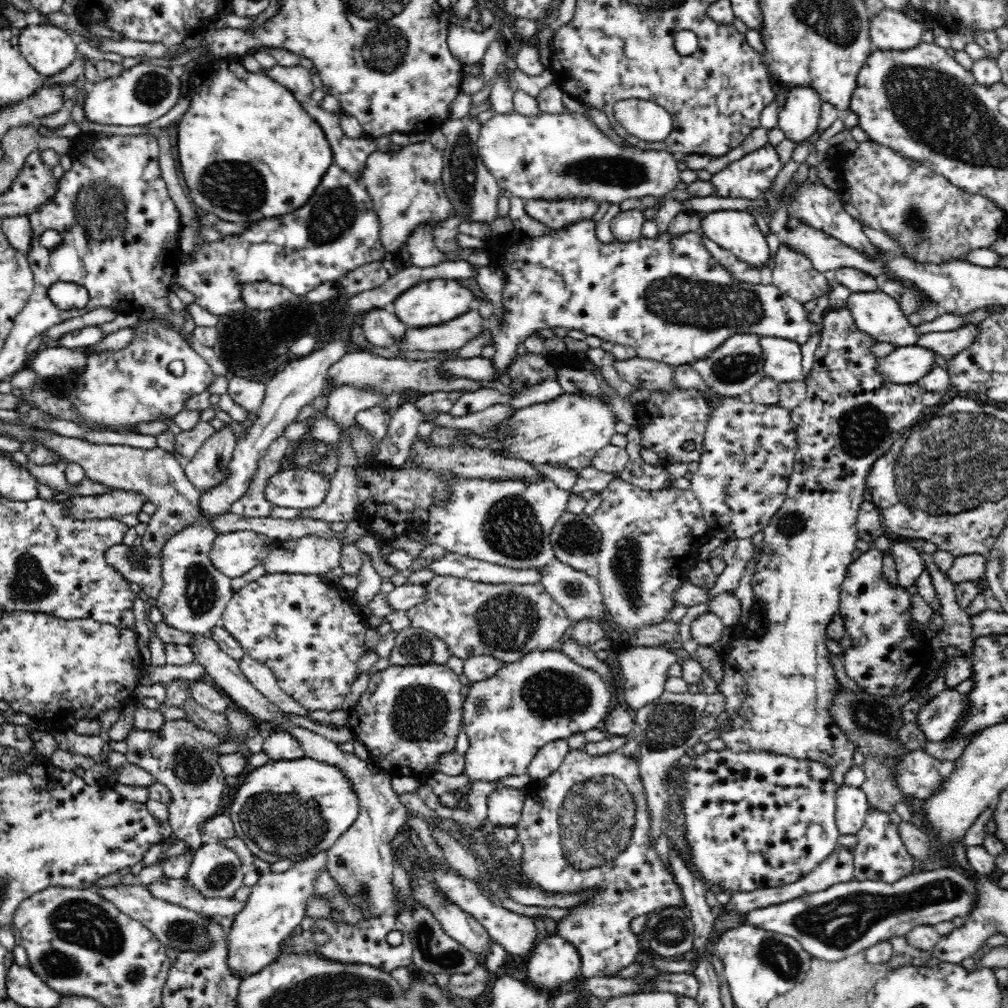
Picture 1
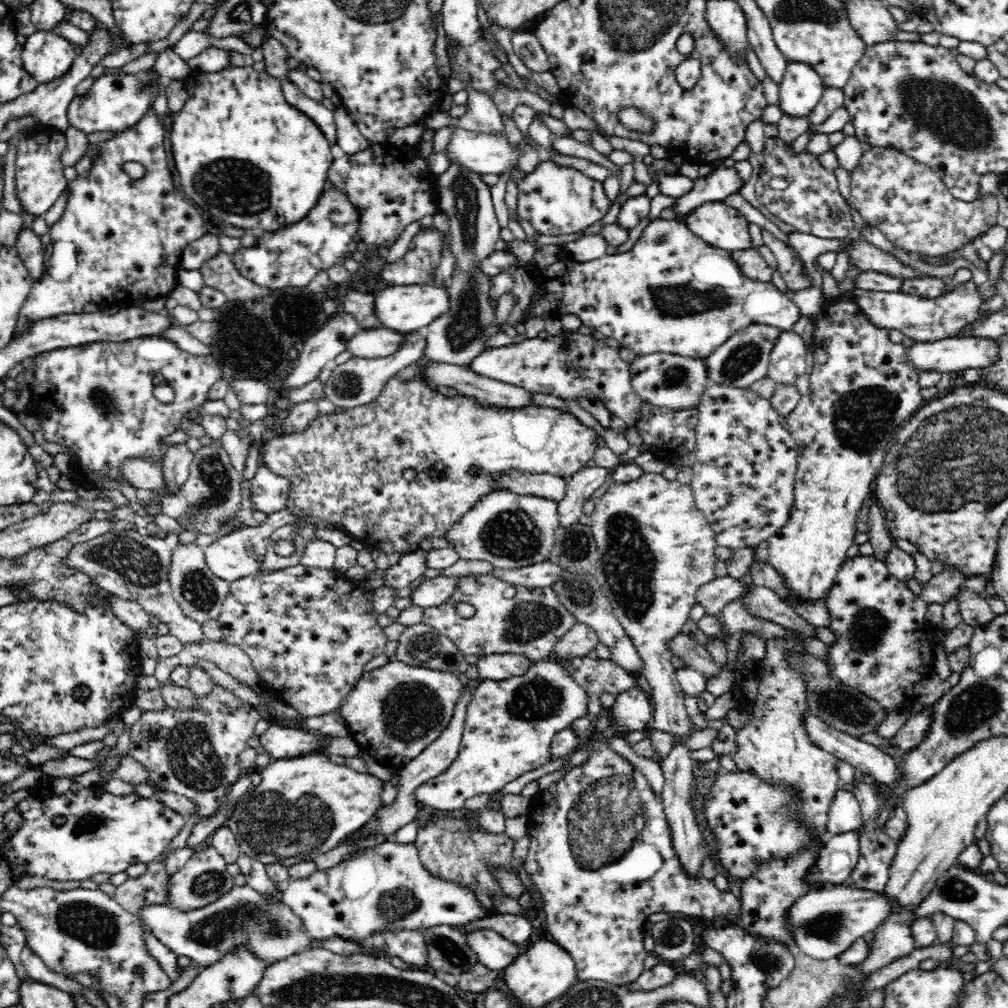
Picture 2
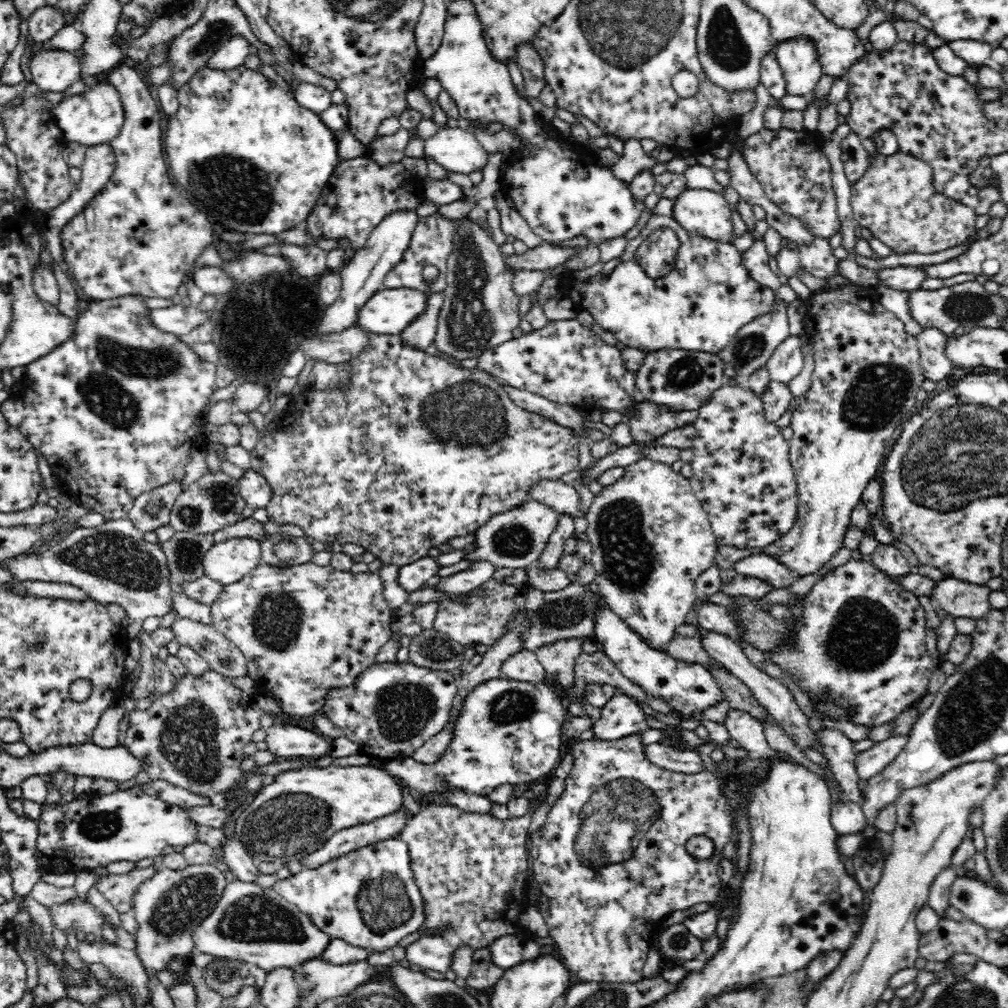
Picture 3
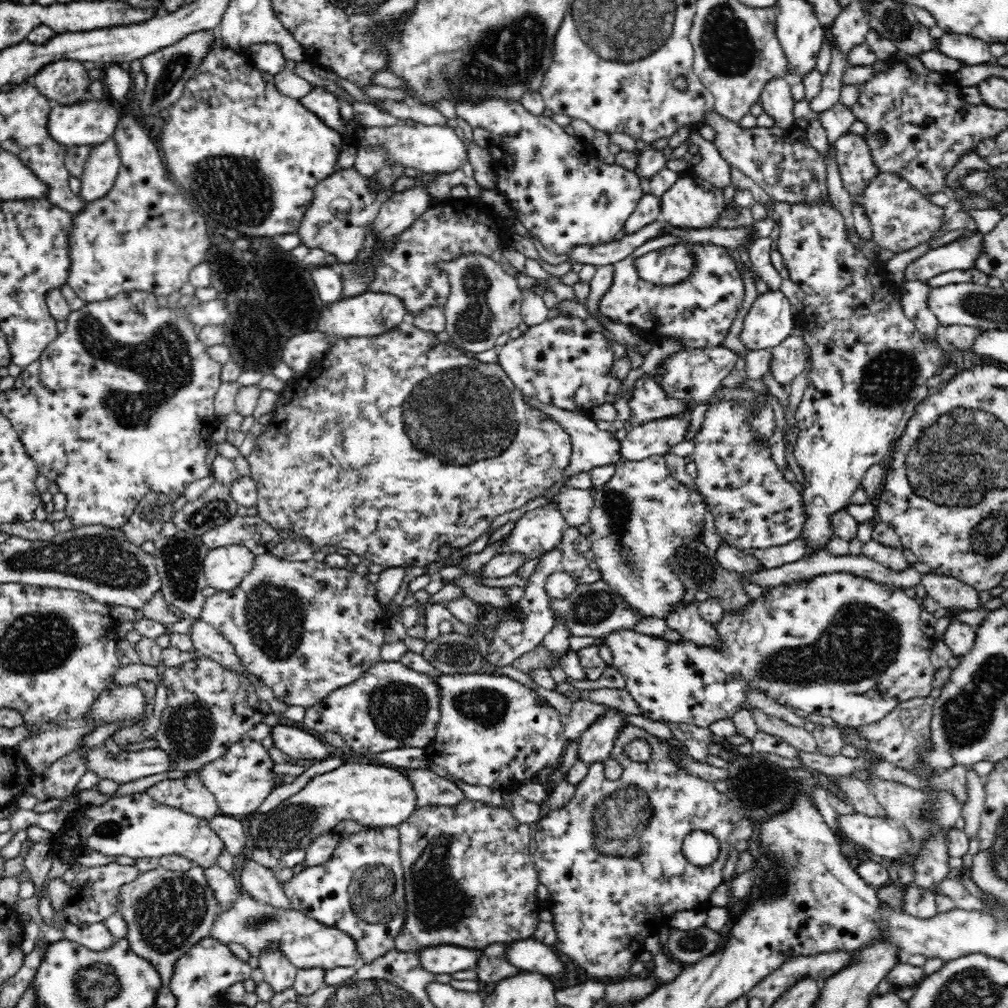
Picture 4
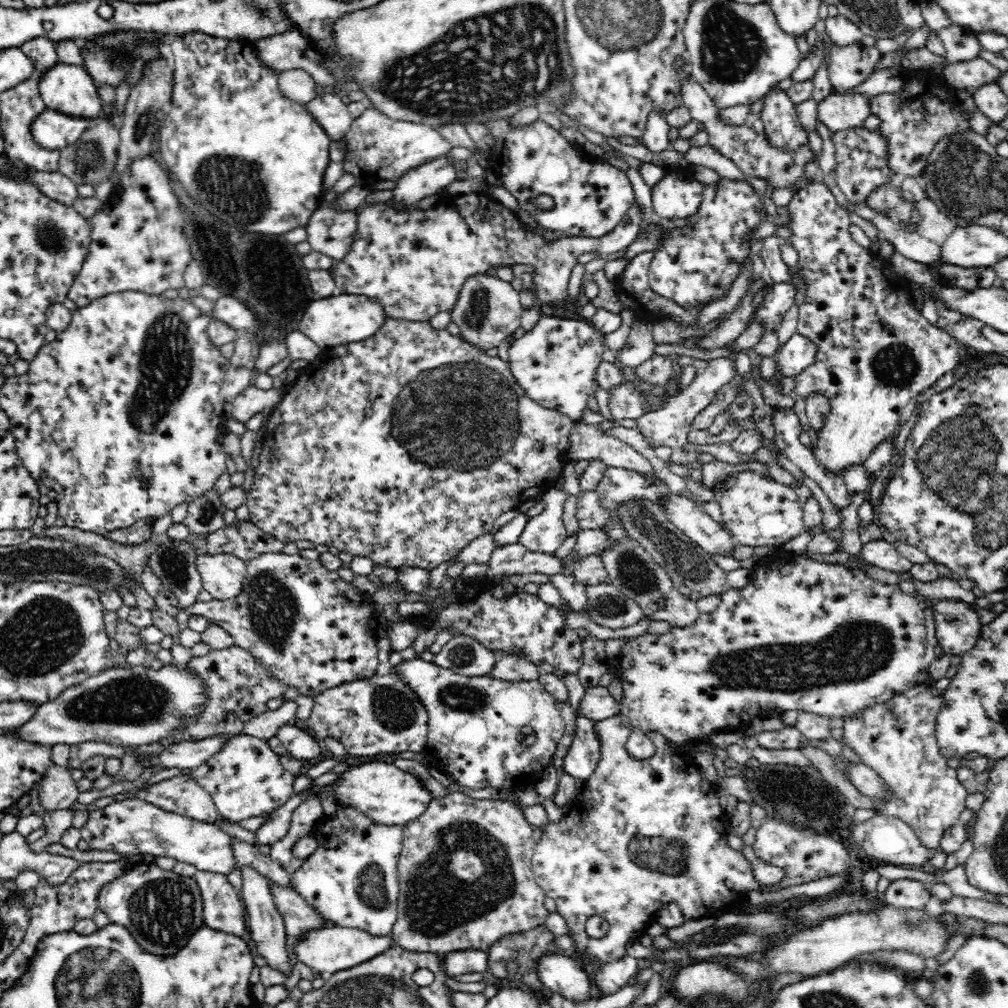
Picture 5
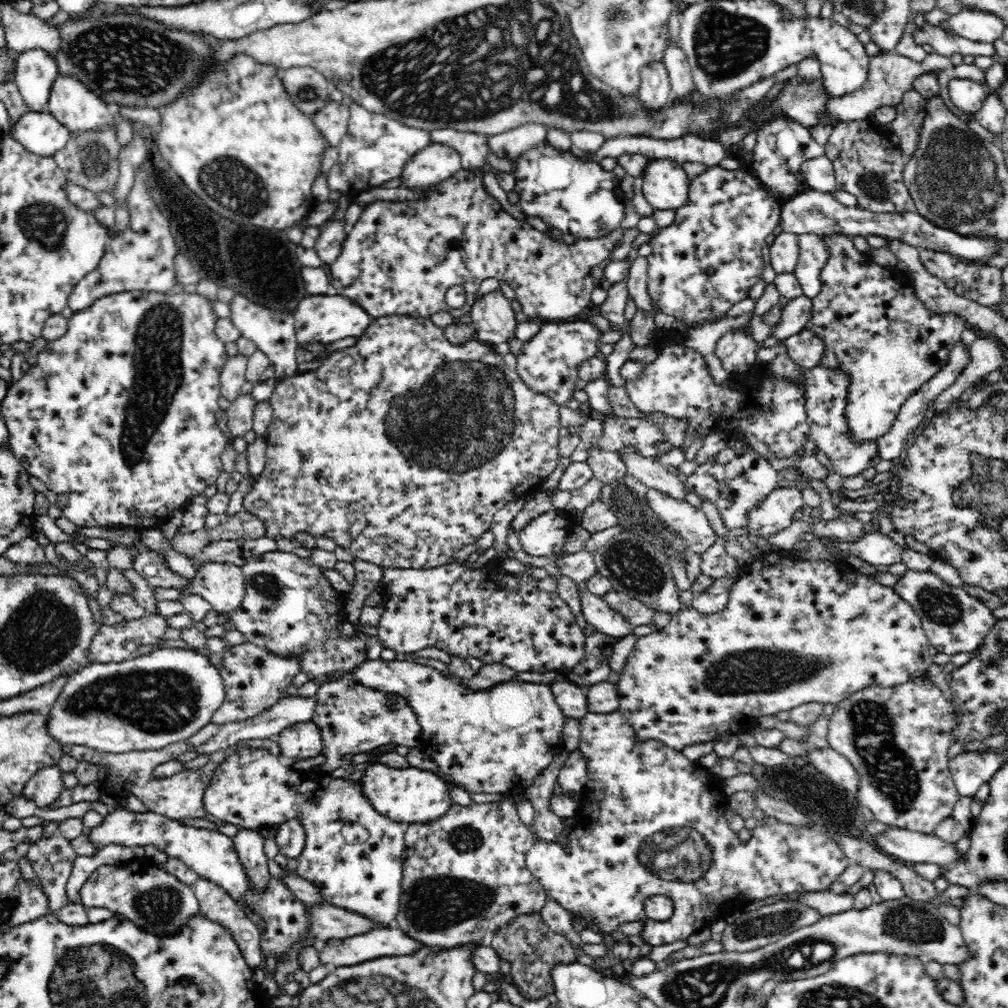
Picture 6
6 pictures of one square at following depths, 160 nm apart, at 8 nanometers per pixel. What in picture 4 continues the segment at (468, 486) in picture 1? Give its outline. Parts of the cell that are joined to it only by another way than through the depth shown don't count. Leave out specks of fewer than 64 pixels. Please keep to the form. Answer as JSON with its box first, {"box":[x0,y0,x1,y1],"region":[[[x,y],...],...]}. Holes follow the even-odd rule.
{"box":[500,501,567,559],"region":[[[550,501],[517,520],[500,553],[522,553],[526,559],[541,557],[561,545],[567,525],[557,504]]]}

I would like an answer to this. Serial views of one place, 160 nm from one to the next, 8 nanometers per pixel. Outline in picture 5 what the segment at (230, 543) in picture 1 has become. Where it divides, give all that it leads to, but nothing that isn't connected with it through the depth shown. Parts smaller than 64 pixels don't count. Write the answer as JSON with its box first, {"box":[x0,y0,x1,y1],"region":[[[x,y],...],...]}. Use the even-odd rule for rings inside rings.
{"box":[197,554,247,602],"region":[[[230,554],[197,556],[203,590],[216,602],[233,601],[242,593],[247,562]]]}

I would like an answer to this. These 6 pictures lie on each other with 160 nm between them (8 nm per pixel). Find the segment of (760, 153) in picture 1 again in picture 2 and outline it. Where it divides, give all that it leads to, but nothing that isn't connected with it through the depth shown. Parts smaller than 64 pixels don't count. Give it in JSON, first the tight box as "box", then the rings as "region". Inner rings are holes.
{"box":[670,166,743,216],"region":[[[720,166],[709,175],[694,181],[691,192],[674,200],[670,208],[676,216],[686,215],[704,202],[724,201],[727,196],[738,193],[742,187],[743,182],[734,167]]]}

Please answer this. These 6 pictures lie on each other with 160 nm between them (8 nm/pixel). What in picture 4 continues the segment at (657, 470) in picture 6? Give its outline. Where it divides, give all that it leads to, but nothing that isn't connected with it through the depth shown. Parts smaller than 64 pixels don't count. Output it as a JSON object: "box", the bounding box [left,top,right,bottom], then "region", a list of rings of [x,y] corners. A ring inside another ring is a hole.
{"box":[527,397,624,503],"region":[[[529,397],[527,401],[532,406],[536,406],[545,411],[546,414],[553,416],[558,422],[561,423],[562,428],[570,435],[570,443],[572,443],[572,452],[570,452],[570,464],[564,470],[564,476],[562,480],[553,484],[544,492],[543,497],[546,503],[552,501],[552,499],[559,494],[560,490],[565,486],[567,478],[578,474],[578,472],[584,472],[592,470],[592,468],[600,465],[614,465],[624,463],[623,456],[620,454],[621,441],[616,439],[612,433],[608,430],[601,430],[596,425],[596,421],[589,418],[584,413],[578,413],[578,411],[560,410],[552,405],[545,405],[539,402],[537,399]]]}

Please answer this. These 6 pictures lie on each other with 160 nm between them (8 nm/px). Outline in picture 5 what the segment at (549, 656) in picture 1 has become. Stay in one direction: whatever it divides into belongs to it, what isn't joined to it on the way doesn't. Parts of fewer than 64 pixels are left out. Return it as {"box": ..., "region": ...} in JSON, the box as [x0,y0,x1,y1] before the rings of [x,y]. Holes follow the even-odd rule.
{"box":[381,657,564,791],"region":[[[421,657],[403,660],[396,666],[384,665],[381,671],[398,676],[424,705],[428,713],[428,734],[423,754],[433,765],[451,775],[454,782],[472,790],[523,791],[536,784],[543,770],[552,764],[557,744],[564,735],[564,722],[555,698],[537,679],[506,682],[488,675],[468,678],[424,662]]]}

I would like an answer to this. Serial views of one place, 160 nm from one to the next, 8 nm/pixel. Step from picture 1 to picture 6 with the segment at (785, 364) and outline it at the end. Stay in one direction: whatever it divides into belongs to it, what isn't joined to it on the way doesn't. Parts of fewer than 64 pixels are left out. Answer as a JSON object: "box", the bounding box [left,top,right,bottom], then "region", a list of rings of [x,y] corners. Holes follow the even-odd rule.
{"box":[785,329,825,370],"region":[[[807,329],[802,330],[800,333],[789,336],[785,344],[788,356],[802,370],[820,365],[825,345],[816,333]]]}

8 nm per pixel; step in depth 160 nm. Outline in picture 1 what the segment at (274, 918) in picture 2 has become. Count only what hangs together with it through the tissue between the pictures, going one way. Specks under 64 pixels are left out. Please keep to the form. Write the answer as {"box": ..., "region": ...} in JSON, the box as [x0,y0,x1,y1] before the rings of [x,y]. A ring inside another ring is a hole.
{"box":[96,882,231,953],"region":[[[138,882],[133,885],[114,885],[109,888],[96,889],[96,891],[102,898],[115,904],[118,910],[121,910],[130,918],[141,922],[166,948],[174,948],[180,953],[186,951],[201,953],[213,947],[213,942],[211,942],[211,938],[207,934],[209,924],[212,921],[216,921],[216,923],[221,921],[223,927],[227,929],[227,924],[231,920],[230,918],[225,919],[220,916],[202,915],[202,913],[196,910],[163,901],[154,897],[146,887],[142,887]]]}

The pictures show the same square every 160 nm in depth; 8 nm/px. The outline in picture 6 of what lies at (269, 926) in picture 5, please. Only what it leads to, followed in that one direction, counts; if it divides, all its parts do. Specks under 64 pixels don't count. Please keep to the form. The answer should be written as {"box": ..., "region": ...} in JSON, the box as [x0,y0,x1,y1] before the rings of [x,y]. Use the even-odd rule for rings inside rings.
{"box":[232,828,270,888],"region":[[[240,828],[232,840],[251,884],[255,888],[266,888],[266,884],[270,880],[270,872],[268,871],[268,863],[266,863],[268,858],[262,849],[264,836],[261,836],[259,831]]]}

